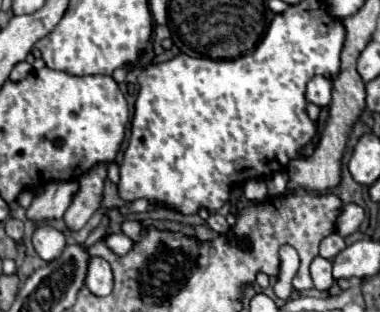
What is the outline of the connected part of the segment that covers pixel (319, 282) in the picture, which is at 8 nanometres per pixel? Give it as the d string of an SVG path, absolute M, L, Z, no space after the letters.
M315 257L311 261L311 279L313 279L315 289L327 291L335 283L335 279L331 275L331 261L323 259L323 257Z

